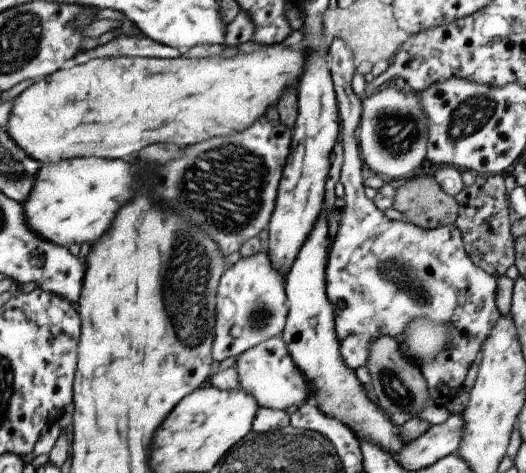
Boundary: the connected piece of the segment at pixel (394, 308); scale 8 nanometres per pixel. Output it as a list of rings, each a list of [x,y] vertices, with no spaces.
[[[334,39],[334,43],[329,45],[327,60],[338,102],[341,123],[339,137],[344,152],[339,181],[345,189],[345,207],[338,217],[338,231],[326,266],[326,293],[334,307],[340,355],[344,363],[355,370],[368,363],[370,347],[376,339],[380,339],[383,335],[395,336],[400,341],[404,339],[408,351],[406,355],[410,355],[422,367],[421,371],[427,381],[430,397],[434,399],[434,403],[444,404],[456,397],[454,393],[463,389],[468,370],[474,362],[479,361],[481,347],[494,324],[501,317],[496,305],[498,278],[472,263],[464,249],[463,235],[455,224],[425,230],[404,219],[392,220],[376,207],[374,200],[366,197],[365,179],[361,175],[364,165],[357,142],[357,131],[361,125],[362,100],[351,88],[351,81],[356,74],[352,51],[342,39]]]

